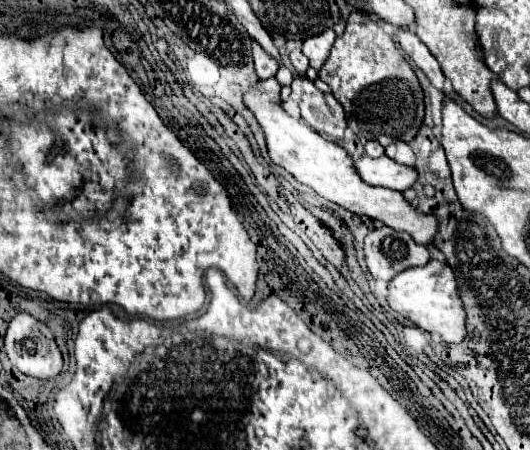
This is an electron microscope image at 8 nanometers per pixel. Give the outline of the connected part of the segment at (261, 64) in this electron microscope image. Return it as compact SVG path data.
M252 43L252 55L254 55L254 65L256 65L256 73L260 79L268 79L274 77L280 63L278 59L266 55L266 51L262 51L262 47L258 47L258 43Z

